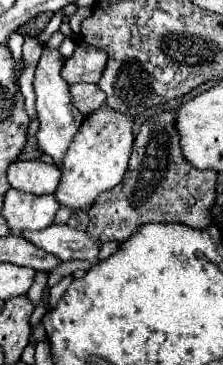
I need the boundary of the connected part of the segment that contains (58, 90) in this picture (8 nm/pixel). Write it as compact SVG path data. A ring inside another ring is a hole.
M43 48L41 60L37 64L35 70L35 80L33 80L33 88L37 94L37 116L39 116L39 132L37 132L37 140L39 140L39 148L49 154L57 166L61 168L61 160L73 140L73 136L77 134L81 122L85 120L85 116L71 104L71 94L69 94L69 84L59 76L61 66L63 66L65 58L61 56L59 50L53 48Z

